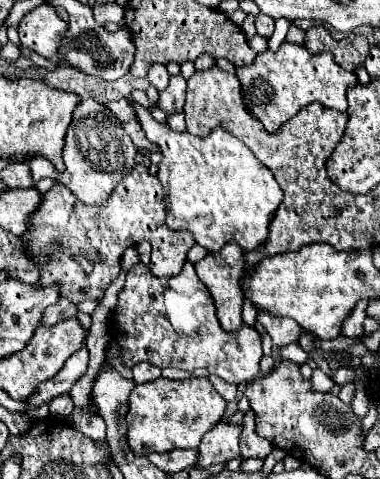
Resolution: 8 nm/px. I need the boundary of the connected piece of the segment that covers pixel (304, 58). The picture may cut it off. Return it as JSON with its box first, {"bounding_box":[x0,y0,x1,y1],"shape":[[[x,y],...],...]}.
{"bounding_box":[235,43,357,133],"shape":[[[283,43],[277,53],[263,51],[247,67],[237,67],[235,75],[241,83],[243,101],[247,111],[263,123],[263,127],[273,133],[285,121],[293,119],[309,103],[321,103],[327,109],[347,111],[345,91],[357,85],[357,77],[333,61],[331,53],[309,53],[303,45]]]}

